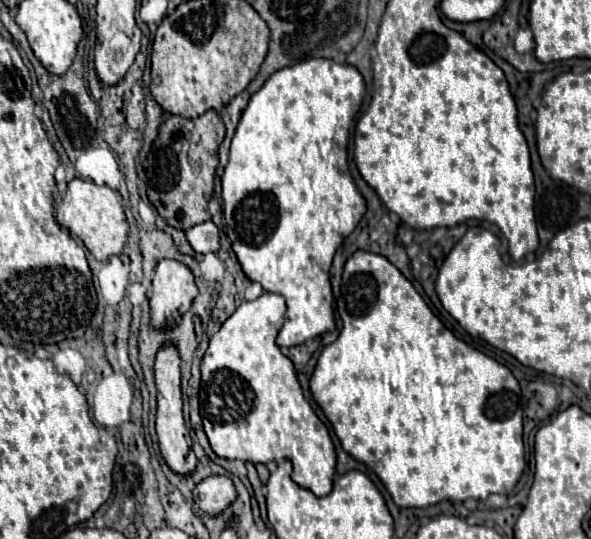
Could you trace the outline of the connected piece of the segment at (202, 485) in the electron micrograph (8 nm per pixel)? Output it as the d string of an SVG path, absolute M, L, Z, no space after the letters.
M210 474L204 480L200 480L194 486L194 502L204 510L206 514L220 514L224 508L230 506L230 502L236 498L234 484L228 476Z

